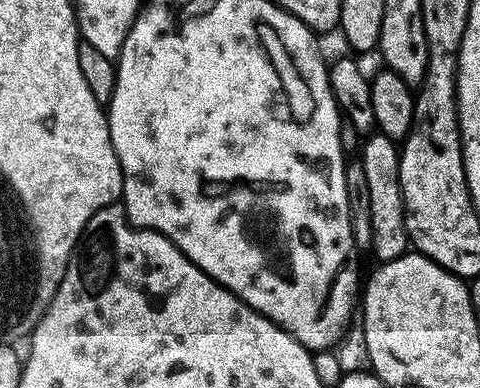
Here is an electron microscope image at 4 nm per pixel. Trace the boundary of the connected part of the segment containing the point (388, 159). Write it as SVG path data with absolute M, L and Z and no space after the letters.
M371 133L361 143L361 162L365 169L365 181L369 184L369 221L373 221L370 254L376 255L379 263L388 263L409 251L399 176L399 152L396 140L387 135Z

